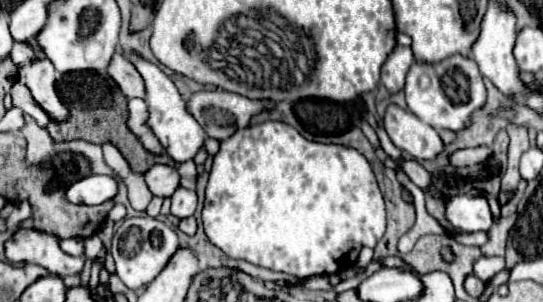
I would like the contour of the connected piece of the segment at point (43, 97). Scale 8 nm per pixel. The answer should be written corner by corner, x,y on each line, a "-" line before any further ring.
38,60
26,74
26,84
34,100
38,100
52,120
66,120
68,112
56,94
56,70
50,60

